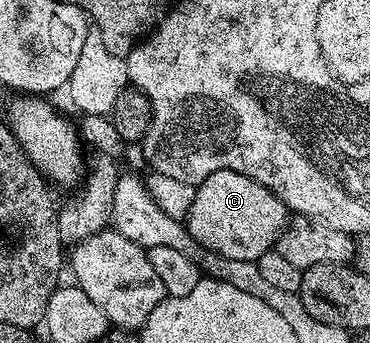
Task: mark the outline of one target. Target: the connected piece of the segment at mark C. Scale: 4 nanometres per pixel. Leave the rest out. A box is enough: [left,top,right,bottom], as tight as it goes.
[185,171,289,263]

